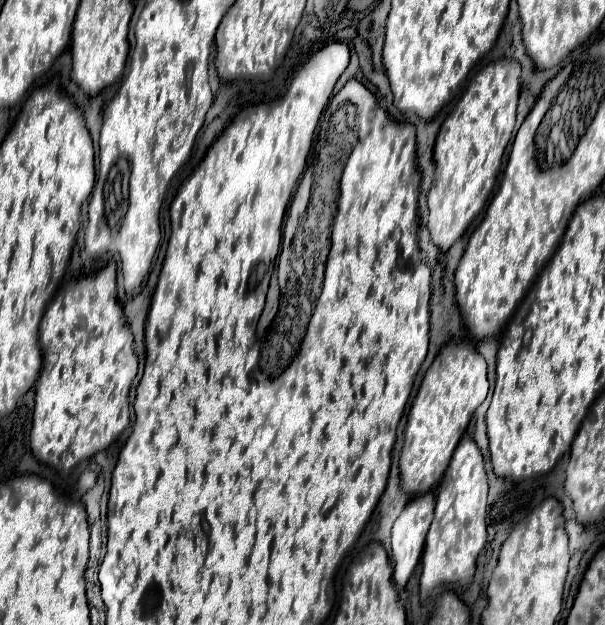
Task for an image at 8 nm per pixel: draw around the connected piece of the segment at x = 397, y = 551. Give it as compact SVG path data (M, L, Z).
M431 492L413 498L393 526L393 580L399 590L411 578L433 520L435 496Z

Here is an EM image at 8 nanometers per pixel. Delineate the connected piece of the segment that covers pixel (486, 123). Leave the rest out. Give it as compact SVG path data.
M497 60L485 66L475 82L465 90L455 110L443 122L435 142L435 178L429 190L429 234L431 240L447 252L463 236L471 220L483 210L499 168L505 146L515 126L515 108L519 98L521 68L513 60Z

